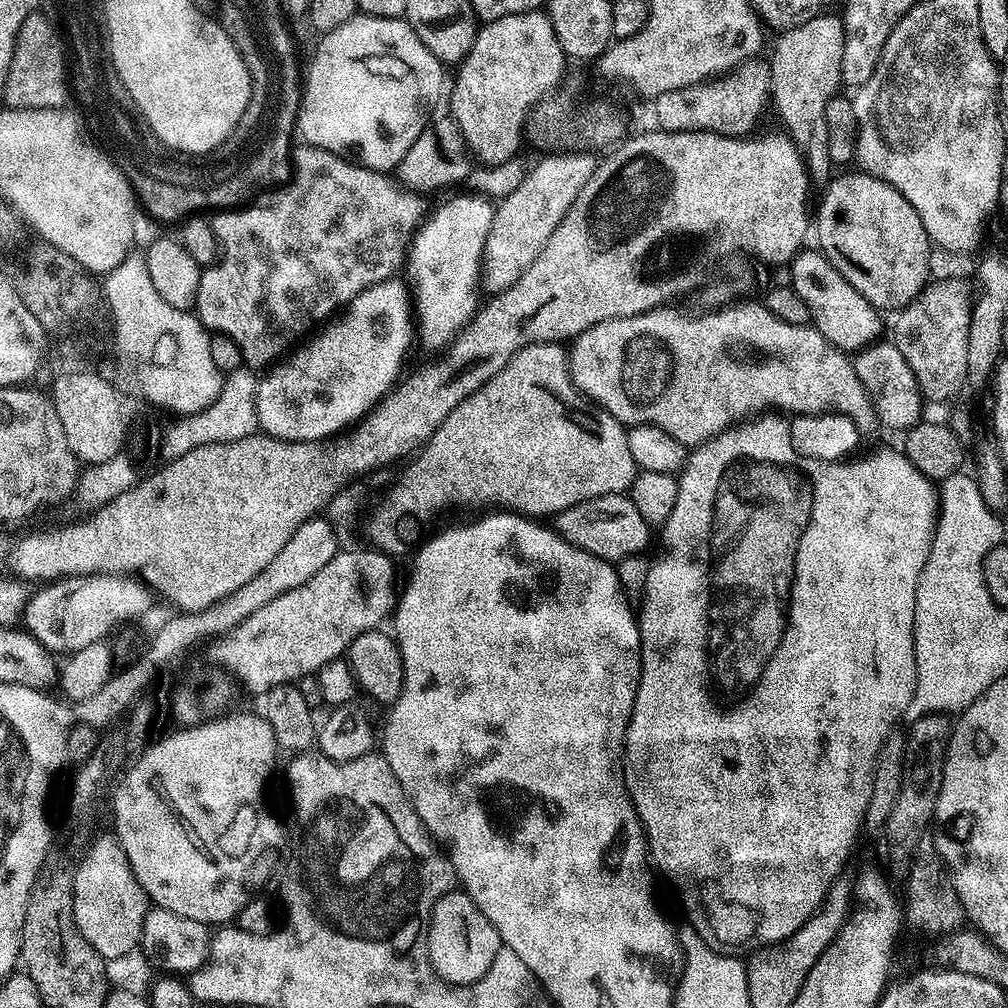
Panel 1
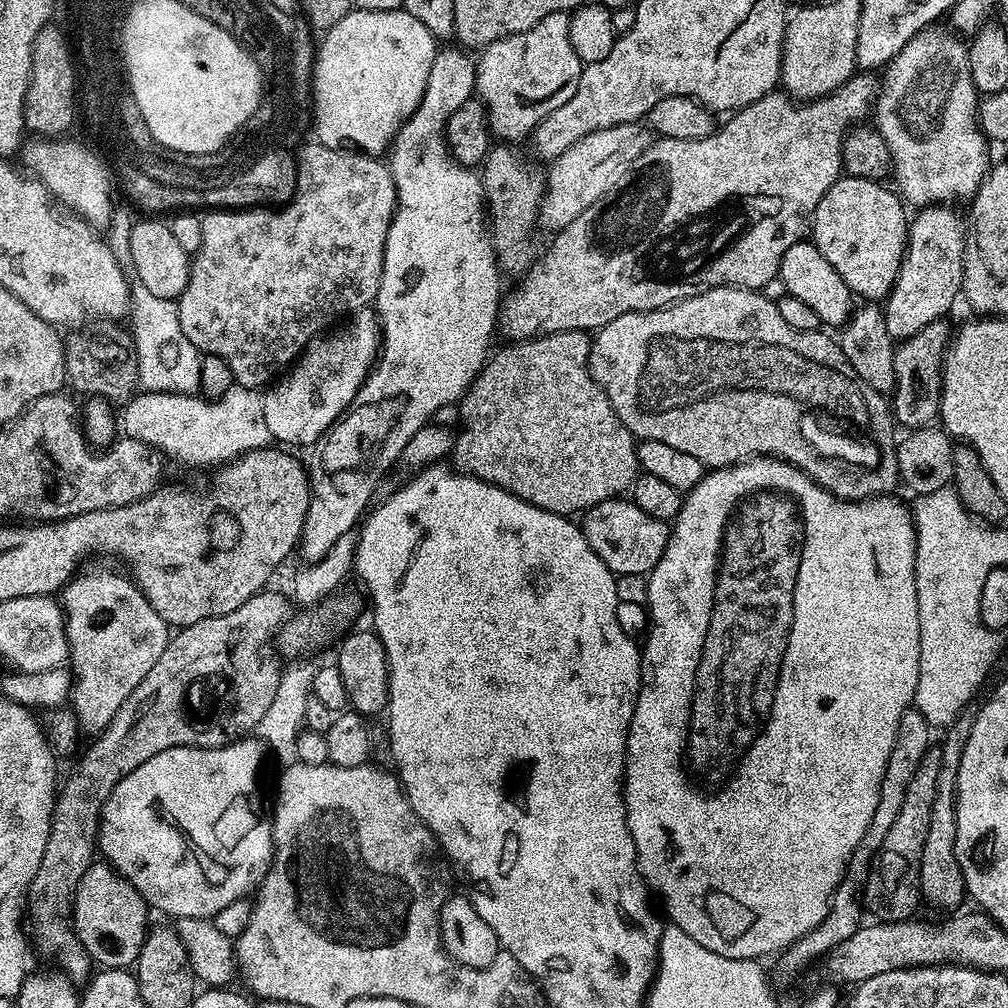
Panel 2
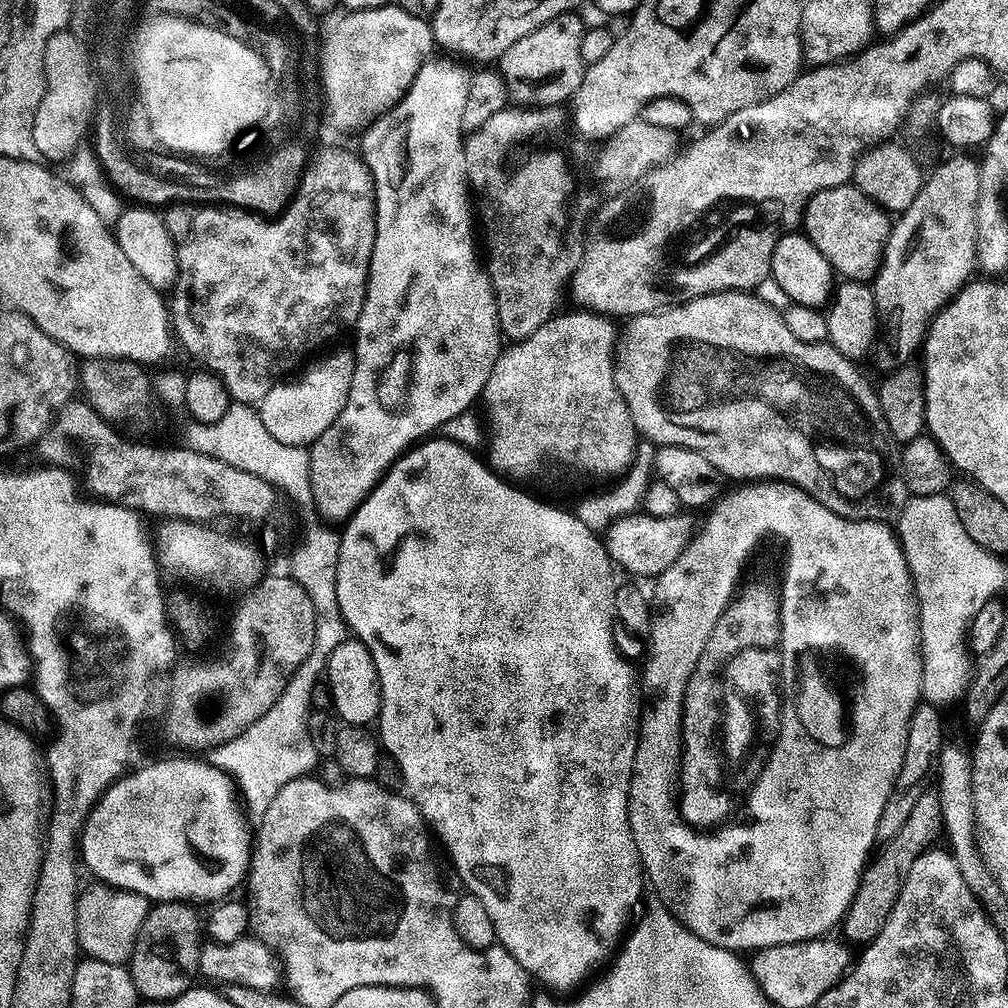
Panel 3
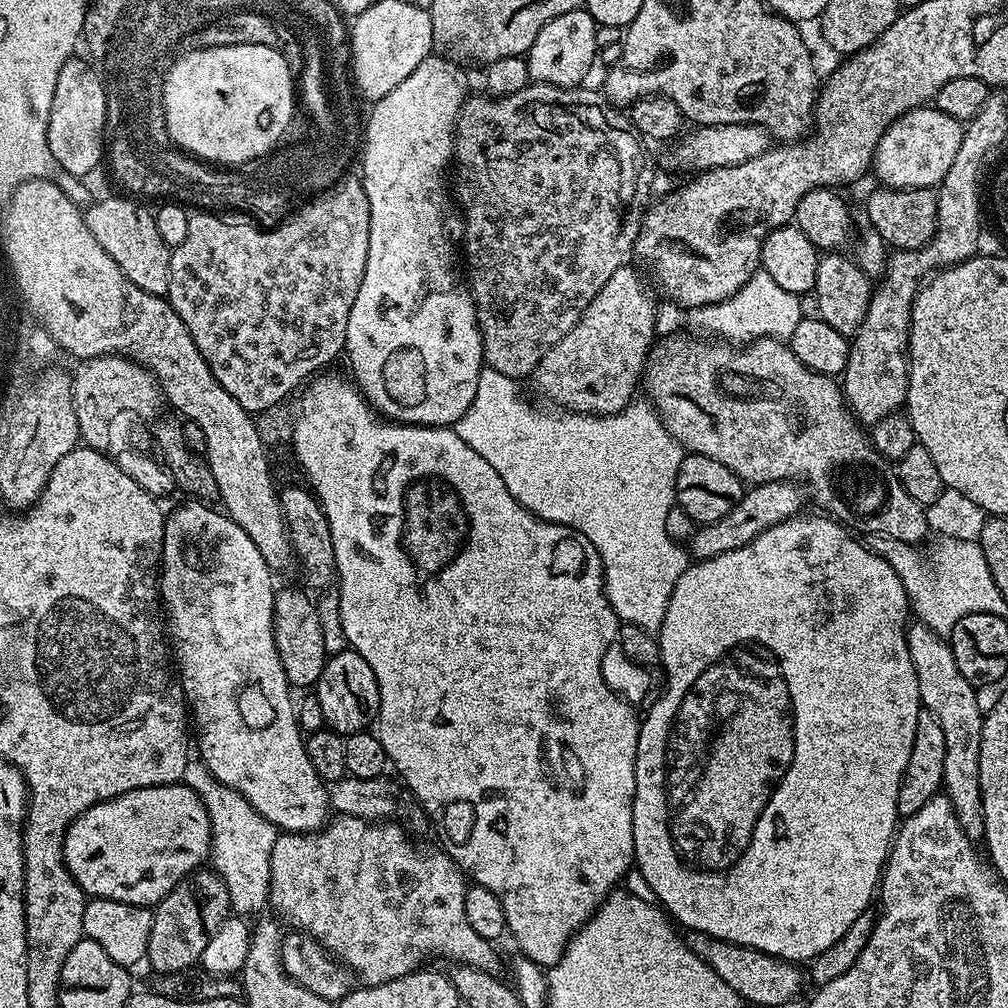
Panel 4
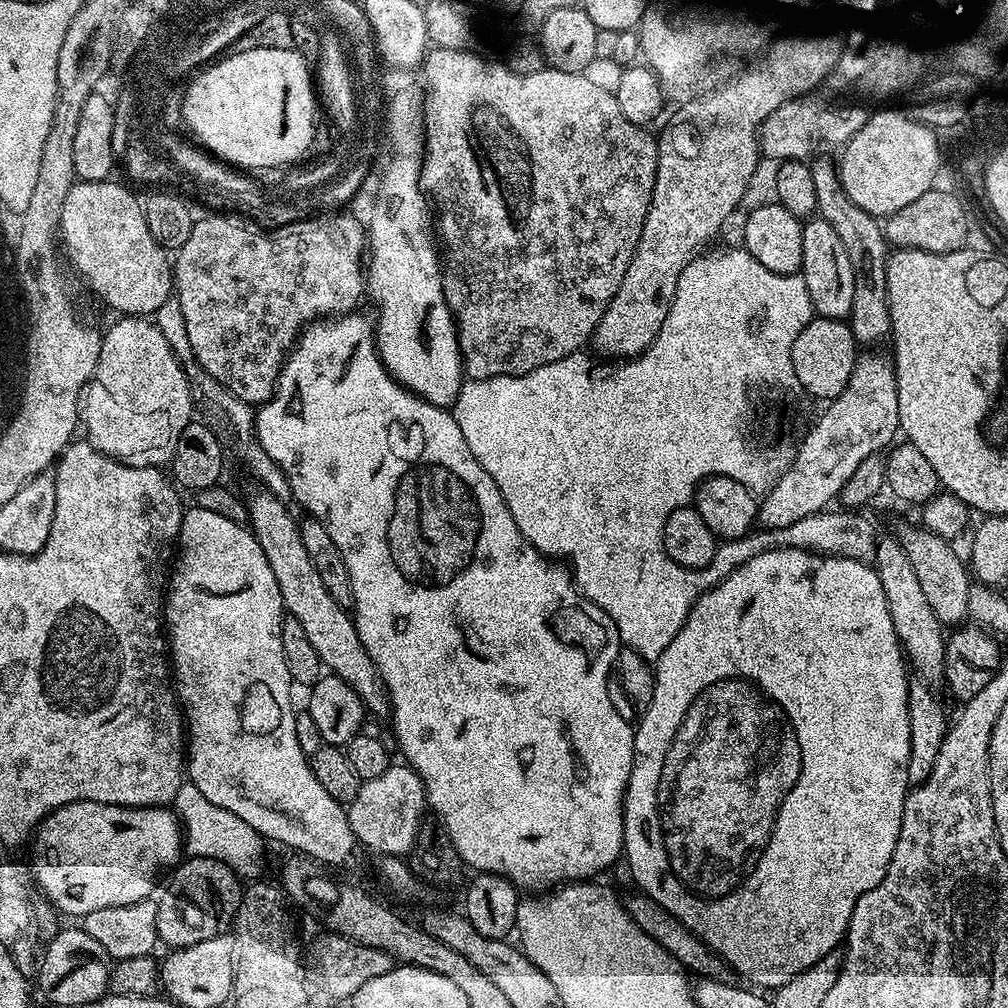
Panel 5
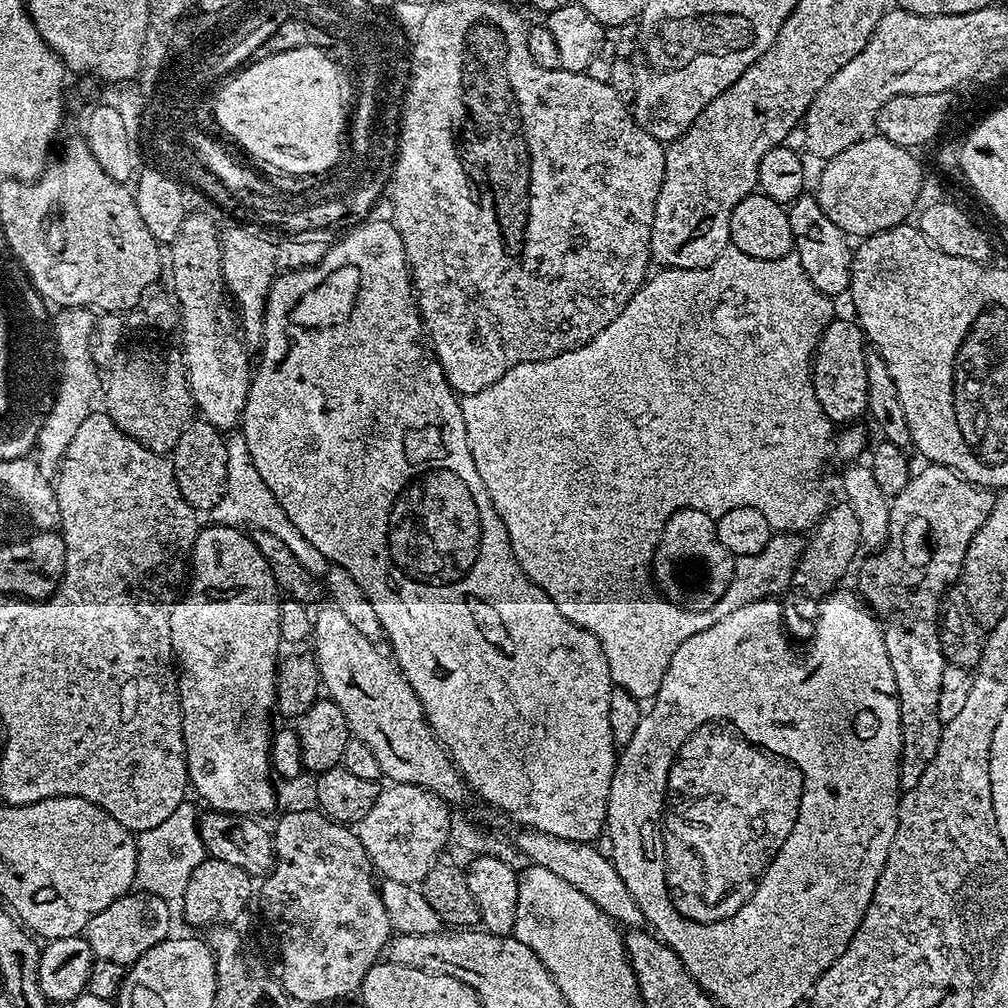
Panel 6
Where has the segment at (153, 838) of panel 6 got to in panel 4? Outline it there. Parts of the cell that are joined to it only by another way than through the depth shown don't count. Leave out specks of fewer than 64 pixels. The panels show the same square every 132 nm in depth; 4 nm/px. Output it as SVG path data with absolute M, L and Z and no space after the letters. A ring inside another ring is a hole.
M199 758L189 759L182 783L196 791L206 806L211 830L210 862L224 880L230 895L229 909L235 915L251 916L265 908L269 892L270 854L278 829L269 820L262 818L262 814L258 814L258 810L254 810L254 806L250 806L242 794L218 782L218 778L210 774L208 767Z

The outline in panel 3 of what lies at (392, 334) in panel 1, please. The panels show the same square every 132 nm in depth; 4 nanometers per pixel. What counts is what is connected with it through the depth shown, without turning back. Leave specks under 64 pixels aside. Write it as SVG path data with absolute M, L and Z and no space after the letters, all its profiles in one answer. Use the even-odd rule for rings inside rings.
M349 349L338 350L316 361L300 378L272 387L258 405L266 430L286 445L310 446L332 425L345 405L353 381L354 360L355 355Z

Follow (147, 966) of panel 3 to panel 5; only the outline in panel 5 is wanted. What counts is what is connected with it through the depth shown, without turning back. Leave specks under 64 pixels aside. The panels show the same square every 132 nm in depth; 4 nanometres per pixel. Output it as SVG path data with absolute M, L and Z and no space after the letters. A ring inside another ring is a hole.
M189 855L181 859L180 863L175 865L174 873L176 877L172 880L172 885L159 893L156 900L156 909L158 910L158 926L156 934L161 945L165 944L165 949L175 950L178 948L189 948L198 942L206 942L210 938L221 935L223 924L231 925L236 912L239 910L242 895L242 880L233 868L222 861L214 858L198 857Z

